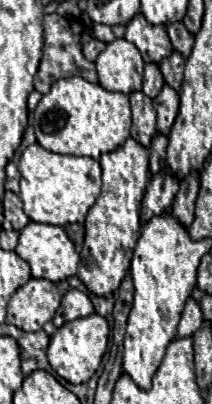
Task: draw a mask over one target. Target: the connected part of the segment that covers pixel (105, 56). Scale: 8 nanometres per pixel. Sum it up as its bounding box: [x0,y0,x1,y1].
[96,38,144,94]

